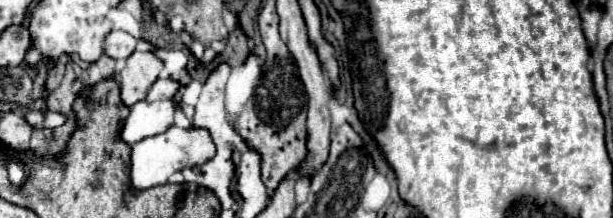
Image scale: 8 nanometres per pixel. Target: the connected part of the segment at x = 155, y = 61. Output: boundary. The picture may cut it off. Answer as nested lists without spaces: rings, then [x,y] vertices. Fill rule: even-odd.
[[[134,51],[128,57],[126,67],[116,75],[122,89],[122,101],[128,107],[132,107],[134,103],[146,99],[148,89],[158,79],[160,71],[162,71],[162,61],[152,51],[148,53]]]

